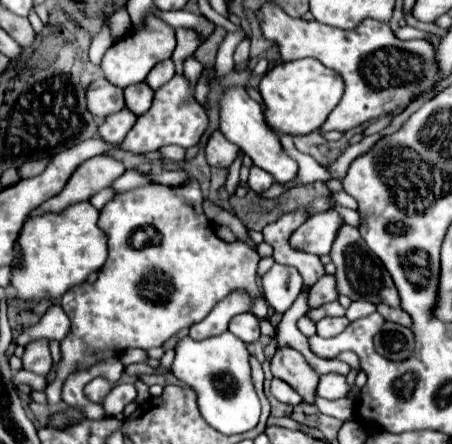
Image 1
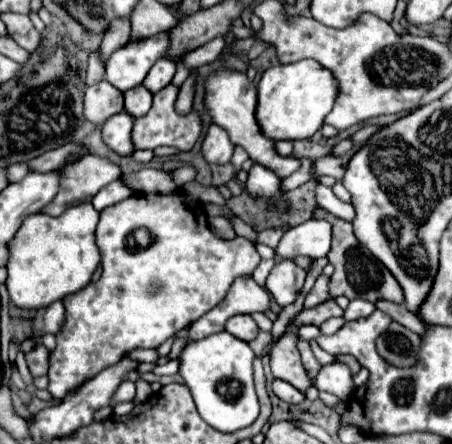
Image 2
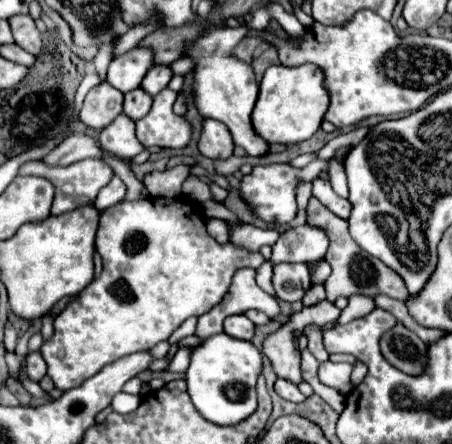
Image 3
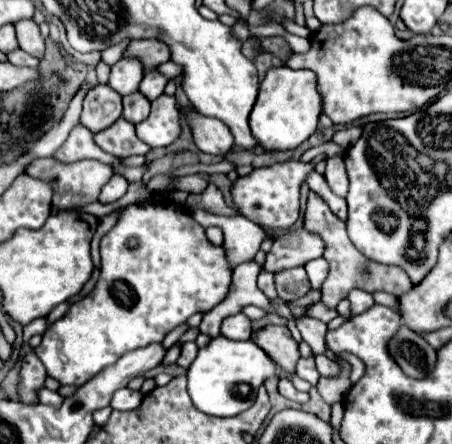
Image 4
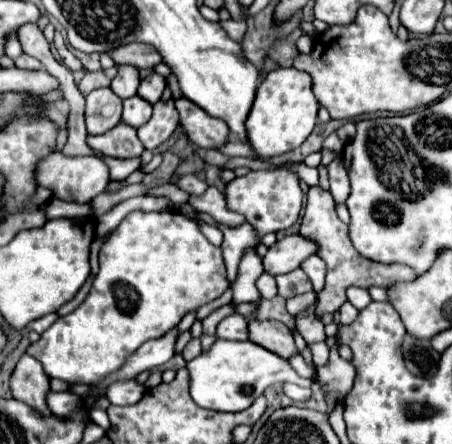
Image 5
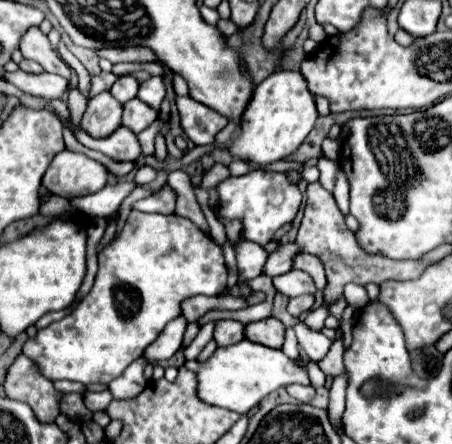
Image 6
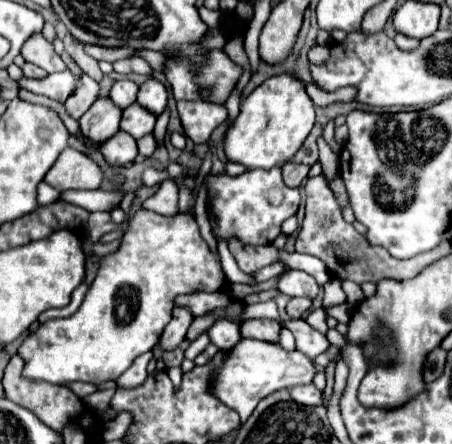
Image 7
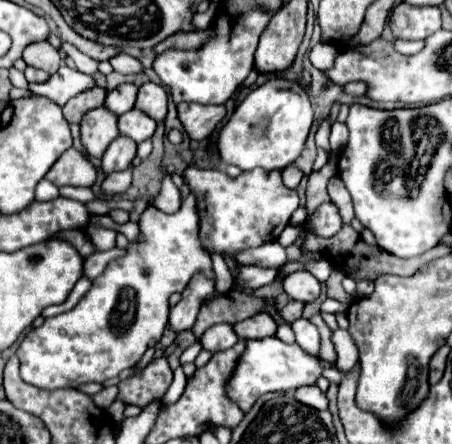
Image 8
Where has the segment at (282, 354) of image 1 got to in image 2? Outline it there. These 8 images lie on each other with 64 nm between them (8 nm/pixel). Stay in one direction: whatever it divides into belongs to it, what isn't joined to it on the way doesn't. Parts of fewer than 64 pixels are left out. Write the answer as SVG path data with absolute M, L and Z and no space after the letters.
M282 336L272 352L270 352L270 366L274 378L280 378L294 388L298 388L302 394L312 386L312 378L304 370L300 362L300 352L296 352L296 344L292 344L292 336Z

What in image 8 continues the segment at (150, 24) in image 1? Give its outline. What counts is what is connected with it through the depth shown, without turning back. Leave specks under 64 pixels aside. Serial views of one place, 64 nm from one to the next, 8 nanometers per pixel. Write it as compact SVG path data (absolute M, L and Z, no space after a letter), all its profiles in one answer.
M120 84L112 92L108 92L104 104L108 104L108 108L120 116L134 106L136 94L138 94L138 88L134 84Z

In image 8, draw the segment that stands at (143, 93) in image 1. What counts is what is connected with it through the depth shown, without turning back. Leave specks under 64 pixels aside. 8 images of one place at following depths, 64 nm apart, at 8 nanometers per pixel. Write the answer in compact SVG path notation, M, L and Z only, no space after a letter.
M132 108L120 116L118 130L120 130L120 134L132 138L134 142L142 142L142 140L152 138L152 134L156 130L156 120L152 120L148 114Z

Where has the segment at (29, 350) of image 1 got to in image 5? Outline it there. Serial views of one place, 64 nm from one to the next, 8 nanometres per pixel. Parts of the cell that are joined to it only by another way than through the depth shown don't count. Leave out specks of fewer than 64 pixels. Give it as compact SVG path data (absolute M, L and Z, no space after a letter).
M24 354L10 378L10 390L12 396L44 414L50 414L50 408L46 406L46 394L50 390L50 380L46 372L42 370L42 364L32 358L30 354Z

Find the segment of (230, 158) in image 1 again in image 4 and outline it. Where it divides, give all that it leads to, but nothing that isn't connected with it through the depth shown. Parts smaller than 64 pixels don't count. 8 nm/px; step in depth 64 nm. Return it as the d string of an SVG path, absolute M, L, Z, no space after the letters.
M190 110L188 116L194 134L194 144L198 146L200 152L212 156L226 156L232 150L234 140L228 126L222 120L200 116L194 110Z

